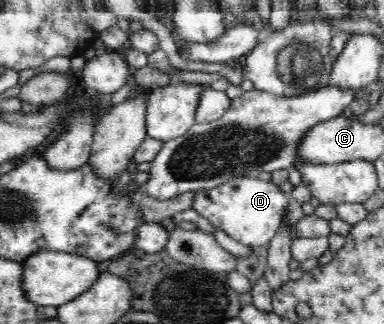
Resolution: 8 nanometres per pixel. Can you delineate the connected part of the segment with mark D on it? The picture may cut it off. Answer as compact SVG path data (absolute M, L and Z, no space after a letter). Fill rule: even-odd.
M234 177L211 189L193 191L191 209L206 218L212 227L224 231L248 248L261 246L278 232L288 208L289 194L269 177Z

